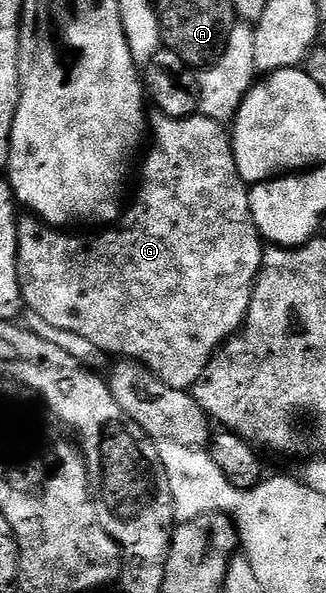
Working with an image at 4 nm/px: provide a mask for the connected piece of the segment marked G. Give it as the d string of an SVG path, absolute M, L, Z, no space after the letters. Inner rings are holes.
M164 114L158 117L151 124L152 139L154 136L157 141L149 153L144 153L145 165L141 168L141 189L137 192L137 205L134 208L126 207L119 223L98 231L101 232L98 236L76 236L73 233L76 231L62 230L33 214L26 215L26 220L24 217L17 226L17 264L21 274L24 303L28 307L30 304L42 316L45 324L85 335L110 357L140 360L167 386L189 390L201 379L205 367L209 365L209 359L217 349L244 329L245 320L249 317L249 307L253 302L253 289L257 286L257 277L260 276L265 262L267 244L253 220L249 205L250 185L237 172L230 129L222 121L200 114L185 116L182 120L174 120Z

